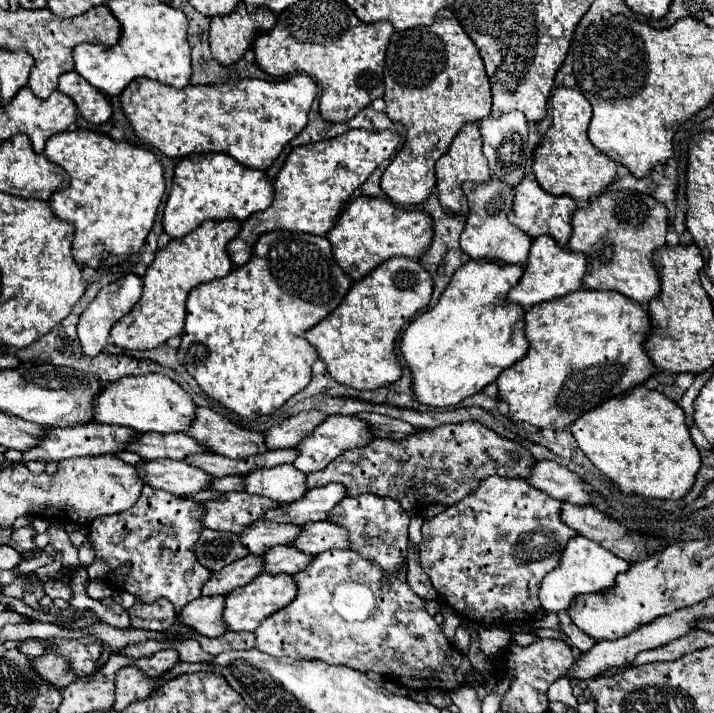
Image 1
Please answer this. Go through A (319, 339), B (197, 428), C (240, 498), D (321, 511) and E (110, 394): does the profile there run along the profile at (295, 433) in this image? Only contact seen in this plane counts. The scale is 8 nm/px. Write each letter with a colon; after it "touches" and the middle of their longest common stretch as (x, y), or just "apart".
A: apart
B: touches (264, 442)
C: apart
D: apart
E: apart

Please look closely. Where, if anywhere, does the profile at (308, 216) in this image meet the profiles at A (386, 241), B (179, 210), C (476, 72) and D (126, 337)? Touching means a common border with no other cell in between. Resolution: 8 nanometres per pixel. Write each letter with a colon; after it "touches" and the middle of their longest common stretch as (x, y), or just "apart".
A: touches (337, 218)
B: touches (264, 209)
C: touches (398, 149)
D: touches (229, 242)

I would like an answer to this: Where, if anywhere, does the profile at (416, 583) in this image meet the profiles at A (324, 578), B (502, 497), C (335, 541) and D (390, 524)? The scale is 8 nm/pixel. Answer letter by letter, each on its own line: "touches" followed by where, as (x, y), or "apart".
A: touches (411, 588)
B: touches (427, 575)
C: apart
D: touches (408, 555)

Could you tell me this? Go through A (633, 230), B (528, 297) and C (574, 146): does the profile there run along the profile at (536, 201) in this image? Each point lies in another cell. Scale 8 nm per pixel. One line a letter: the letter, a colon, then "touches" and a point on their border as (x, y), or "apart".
A: touches (571, 228)
B: touches (550, 238)
C: touches (552, 193)

